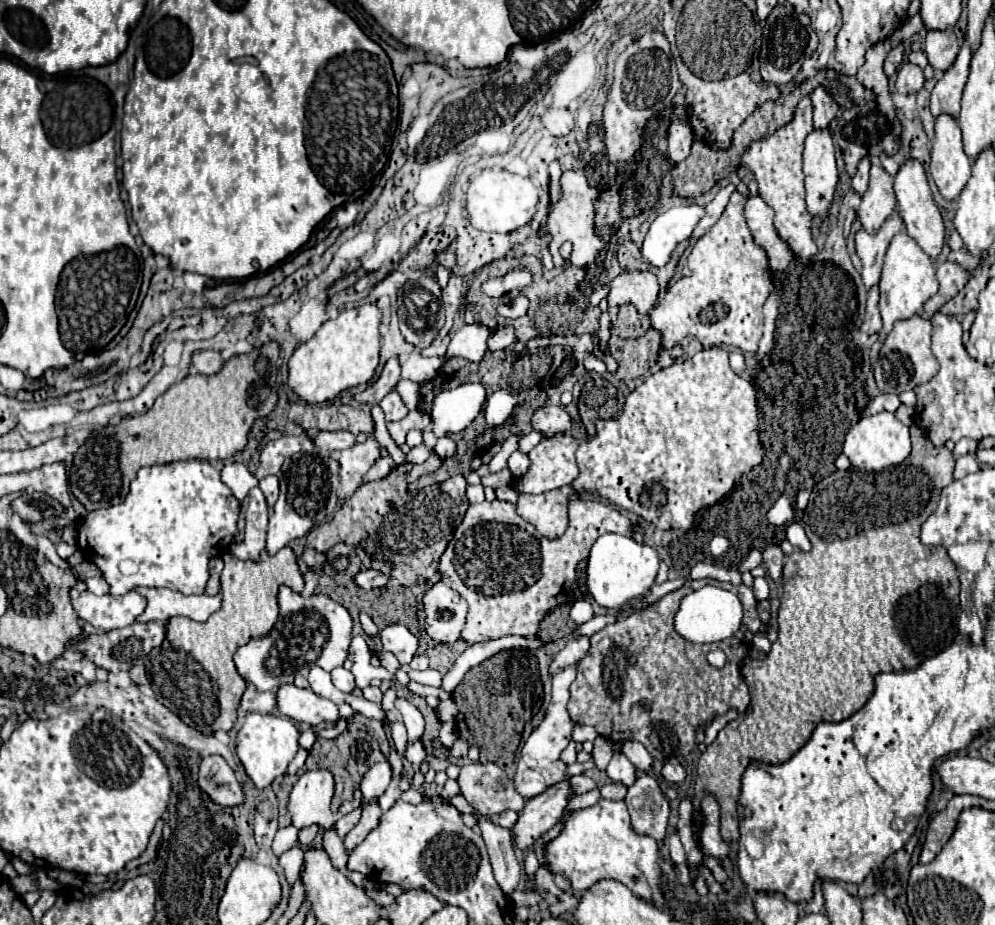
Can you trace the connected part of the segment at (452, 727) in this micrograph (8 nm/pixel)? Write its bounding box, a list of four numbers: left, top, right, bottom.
[439,720,457,748]

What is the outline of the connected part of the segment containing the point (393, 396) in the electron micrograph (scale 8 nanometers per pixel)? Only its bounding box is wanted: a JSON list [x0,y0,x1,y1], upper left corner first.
[379,392,407,422]

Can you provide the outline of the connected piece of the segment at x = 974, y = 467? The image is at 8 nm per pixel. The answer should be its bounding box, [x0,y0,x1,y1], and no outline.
[955,454,979,478]

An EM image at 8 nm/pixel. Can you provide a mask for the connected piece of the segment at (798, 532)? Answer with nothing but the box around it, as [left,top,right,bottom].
[787,522,811,552]

